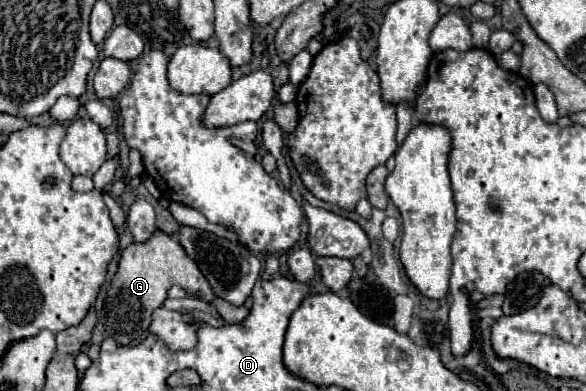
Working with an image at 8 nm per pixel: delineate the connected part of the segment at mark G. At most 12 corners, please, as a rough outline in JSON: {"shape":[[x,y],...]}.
{"shape":[[167,233],[129,245],[103,301],[119,345],[149,337],[151,313],[179,285],[213,291]]}

